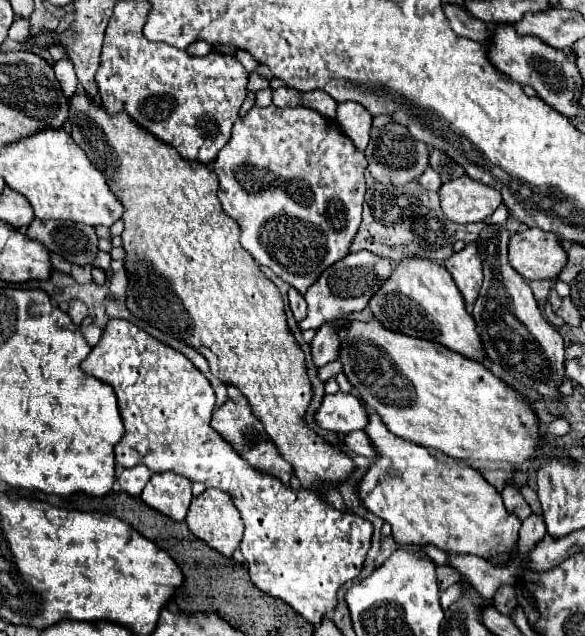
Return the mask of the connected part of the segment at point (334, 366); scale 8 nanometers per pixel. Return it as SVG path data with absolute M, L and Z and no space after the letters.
M335 360L319 368L318 377L321 381L326 382L328 379L335 377L342 371L342 364Z

